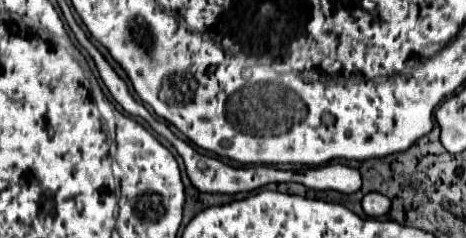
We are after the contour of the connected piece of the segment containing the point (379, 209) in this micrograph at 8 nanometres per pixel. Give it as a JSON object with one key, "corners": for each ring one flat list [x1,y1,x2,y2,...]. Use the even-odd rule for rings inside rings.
{"corners":[[370,192,362,198,362,208,368,216,376,218,376,216,382,216,390,210,390,200,378,192]]}

